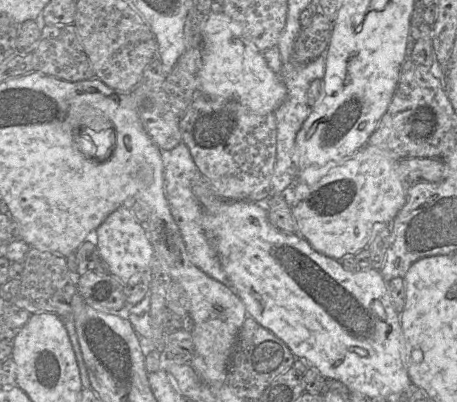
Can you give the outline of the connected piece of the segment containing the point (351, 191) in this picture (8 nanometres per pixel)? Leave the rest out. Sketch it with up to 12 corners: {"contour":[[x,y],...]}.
{"contour":[[369,145],[313,184],[298,234],[336,260],[367,249],[406,201],[399,160]]}

